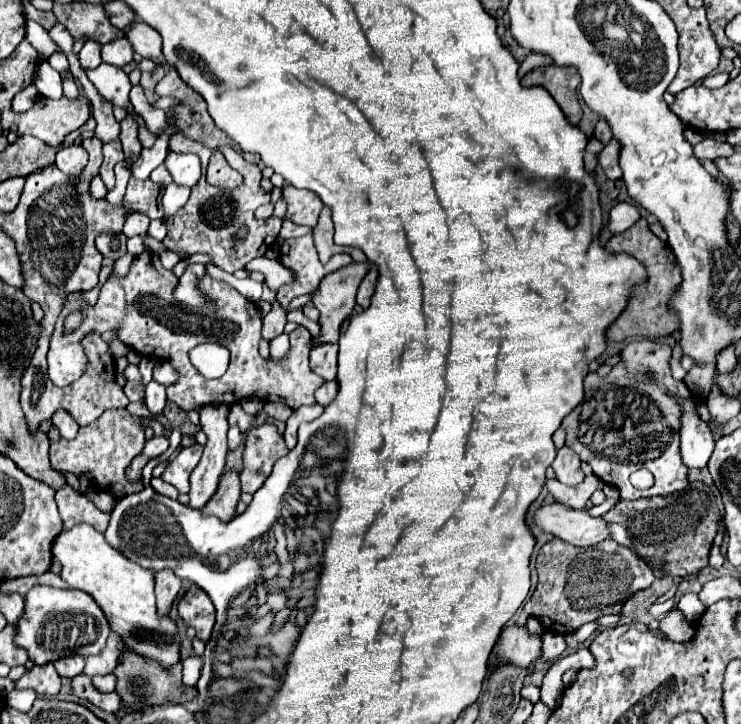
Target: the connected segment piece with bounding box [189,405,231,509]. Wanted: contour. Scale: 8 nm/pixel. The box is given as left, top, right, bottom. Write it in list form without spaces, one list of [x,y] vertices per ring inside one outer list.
[[[205,405],[199,409],[201,415],[201,429],[207,435],[205,453],[199,461],[199,465],[191,473],[191,507],[203,509],[205,503],[213,497],[217,491],[219,479],[223,475],[225,467],[225,455],[227,455],[227,415],[231,411],[231,405]]]

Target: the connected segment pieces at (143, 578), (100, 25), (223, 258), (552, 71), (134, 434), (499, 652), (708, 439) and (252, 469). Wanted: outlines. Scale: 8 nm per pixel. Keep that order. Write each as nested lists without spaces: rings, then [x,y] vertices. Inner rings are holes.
[[[87,523],[61,531],[53,541],[53,557],[61,561],[61,577],[69,587],[81,589],[95,599],[105,613],[111,631],[121,637],[125,647],[157,661],[161,667],[173,667],[181,661],[181,637],[177,633],[177,625],[169,615],[161,617],[157,613],[153,569],[145,569],[139,563],[129,561],[105,541],[103,533],[95,531]]]
[[[85,1],[55,3],[53,13],[55,13],[57,21],[63,23],[71,31],[75,41],[85,35],[87,39],[95,39],[101,45],[105,45],[105,43],[125,35],[123,31],[119,31],[117,27],[111,25],[109,17],[105,15],[103,5],[93,5],[93,3],[85,3]]]
[[[177,131],[171,137],[171,151],[195,151],[195,155],[199,155],[201,163],[203,163],[203,177],[199,179],[199,183],[193,185],[191,189],[191,197],[189,201],[171,217],[165,219],[167,225],[167,237],[163,239],[163,243],[167,245],[167,249],[183,255],[183,253],[207,253],[213,257],[213,263],[217,267],[221,267],[227,273],[233,273],[241,267],[245,267],[245,263],[249,263],[255,257],[265,255],[265,251],[277,241],[279,229],[283,219],[281,217],[269,217],[269,219],[255,219],[255,209],[263,203],[271,201],[271,195],[259,185],[261,181],[261,169],[253,163],[247,163],[243,159],[241,153],[237,153],[233,147],[229,145],[221,145],[219,151],[225,155],[225,159],[229,161],[229,165],[233,169],[237,169],[243,175],[243,183],[239,187],[235,187],[233,191],[227,191],[223,187],[215,187],[209,185],[205,181],[205,169],[207,169],[207,161],[211,157],[211,149],[205,147],[201,141],[189,139],[185,137],[181,131]],[[245,227],[247,235],[235,243],[235,233]]]
[[[557,65],[537,67],[521,79],[523,85],[543,85],[559,103],[567,119],[575,125],[581,119],[581,105],[577,95],[579,81],[581,79],[573,67],[557,67]]]
[[[109,409],[93,423],[81,427],[75,439],[67,441],[61,437],[49,445],[49,459],[55,471],[69,471],[77,477],[87,473],[93,479],[93,487],[97,485],[99,491],[107,491],[113,497],[125,497],[145,487],[143,481],[129,481],[125,473],[131,461],[141,455],[145,447],[145,427],[141,425],[139,417],[133,417],[127,409]]]
[[[511,625],[501,633],[493,655],[497,661],[529,667],[541,657],[541,637],[531,635],[525,625]]]
[[[681,399],[683,417],[681,417],[681,455],[687,467],[703,469],[713,453],[715,439],[705,421],[699,419],[691,399]]]
[[[261,425],[247,437],[243,451],[243,471],[240,471],[241,491],[255,493],[269,477],[275,461],[287,455],[289,449],[275,425]]]

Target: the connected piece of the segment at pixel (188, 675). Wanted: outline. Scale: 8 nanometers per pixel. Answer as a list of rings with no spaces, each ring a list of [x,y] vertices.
[[[191,655],[191,657],[183,659],[183,685],[193,687],[199,681],[201,667],[203,667],[203,663],[201,663],[199,655]]]

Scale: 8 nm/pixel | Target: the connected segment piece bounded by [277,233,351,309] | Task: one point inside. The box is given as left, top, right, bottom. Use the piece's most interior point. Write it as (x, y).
(299, 255)

